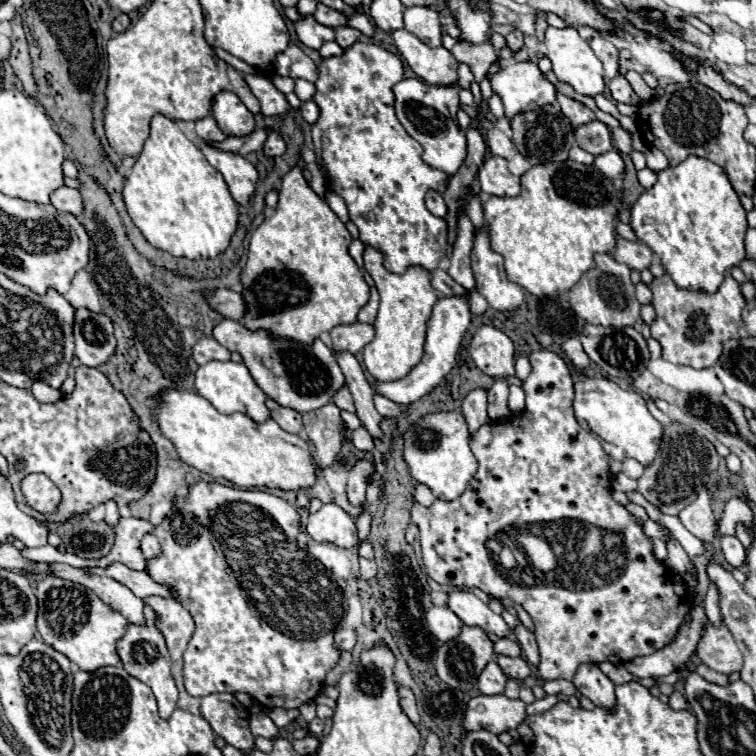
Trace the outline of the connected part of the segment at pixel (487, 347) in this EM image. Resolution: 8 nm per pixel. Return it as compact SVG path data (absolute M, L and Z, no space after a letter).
M478 326L468 346L474 364L492 378L514 376L514 344L494 326Z

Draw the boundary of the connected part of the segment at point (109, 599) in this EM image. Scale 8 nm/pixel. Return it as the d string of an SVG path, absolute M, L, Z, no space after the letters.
M52 564L54 574L78 584L84 584L86 588L94 590L100 600L104 600L108 606L116 608L116 612L120 612L122 616L128 618L128 622L144 626L144 602L132 594L130 588L126 588L124 584L106 578L106 576L94 576L94 574L86 574L80 568L72 568L66 564Z

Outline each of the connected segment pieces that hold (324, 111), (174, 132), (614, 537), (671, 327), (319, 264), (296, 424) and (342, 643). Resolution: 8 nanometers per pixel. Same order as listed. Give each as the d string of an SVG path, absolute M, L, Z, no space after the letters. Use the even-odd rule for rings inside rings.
M356 42L344 52L344 56L324 58L318 66L318 80L314 82L316 92L312 96L320 108L320 118L312 126L312 150L316 154L318 168L328 178L328 188L344 198L350 220L360 230L360 240L384 254L384 266L394 274L404 274L408 266L422 266L432 272L446 254L448 224L444 218L430 214L424 200L428 190L442 194L450 176L434 170L422 160L422 146L408 136L394 114L392 86L402 80L402 74L402 60L376 44Z
M156 114L150 122L150 138L126 174L122 194L126 210L144 238L172 256L216 258L228 248L238 226L238 204L220 172L208 164L200 148L184 136L178 124L162 114Z
M540 350L540 352L532 352L530 356L530 364L532 364L532 372L530 376L522 382L522 390L526 394L526 408L524 412L520 414L514 414L510 420L504 420L504 422L490 422L486 426L482 426L470 440L470 448L472 448L472 454L476 456L478 460L478 470L474 474L474 478L470 480L466 492L452 500L452 502L444 502L444 500L436 500L434 506L430 508L424 508L416 502L412 502L410 506L410 522L418 526L418 538L420 538L420 544L422 544L422 562L424 562L424 568L428 572L428 576L432 580L436 580L438 584L446 584L446 586L452 586L452 588L480 588L484 590L488 596L492 598L510 598L514 600L516 604L520 604L528 614L530 618L534 620L534 626L536 626L536 640L538 640L538 646L540 646L540 666L538 666L538 672L544 680L556 680L556 678L564 678L564 680L572 680L578 666L584 664L584 662L612 662L612 664L624 664L636 656L644 656L644 654L654 654L656 650L664 648L666 644L670 644L680 628L680 624L684 622L684 616L688 614L690 610L690 592L688 592L688 586L686 582L676 576L676 572L668 570L660 560L656 560L654 552L652 552L652 542L650 538L644 534L644 526L642 522L638 522L638 518L626 510L626 506L618 504L614 498L612 498L612 486L610 486L610 456L604 452L600 440L584 430L576 418L574 418L574 408L572 408L572 400L574 400L574 382L572 382L572 374L570 374L570 368L566 364L566 360L554 352L548 352L548 350ZM538 522L544 522L544 524L552 524L552 522L564 522L564 538L556 538L556 540L548 540L550 542L550 548L556 556L556 568L550 570L548 574L540 572L538 568L532 566L532 570L526 570L526 578L522 578L522 570L504 570L500 568L494 560L492 560L492 554L488 550L488 540L495 537L495 535L504 530L504 528L510 528L510 526L522 526L522 524L538 524Z
M664 274L652 280L652 306L656 310L656 322L652 328L652 338L662 344L662 358L672 364L684 364L692 368L714 366L722 354L722 344L730 338L738 340L738 328L742 322L742 310L746 306L740 292L740 284L726 274L720 288L710 296L704 292L688 292L674 286L672 278Z
M298 164L282 178L276 210L256 228L250 238L248 262L240 274L240 280L244 284L242 298L246 304L244 318L240 320L244 328L252 332L266 330L272 338L312 344L312 340L320 338L322 332L330 332L334 326L354 324L358 310L370 298L370 288L362 276L362 270L348 254L348 244L350 232L330 210L326 200L322 200L306 184L302 176L302 164Z
M272 398L266 400L266 406L270 408L270 418L276 420L286 432L290 432L290 434L300 434L302 432L302 416L300 416L300 412L296 412L292 408L284 408L284 406L276 404Z
M346 628L346 630L338 630L336 636L334 636L334 642L340 650L352 650L354 644L356 644L356 632L352 628Z

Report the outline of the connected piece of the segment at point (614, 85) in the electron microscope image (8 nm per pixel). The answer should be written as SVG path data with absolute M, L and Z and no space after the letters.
M616 76L610 80L608 84L610 94L616 102L624 102L624 104L632 104L632 106L640 106L642 100L636 96L636 92L632 90L632 86L628 84L628 80L624 76Z

